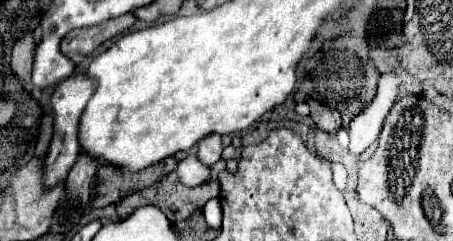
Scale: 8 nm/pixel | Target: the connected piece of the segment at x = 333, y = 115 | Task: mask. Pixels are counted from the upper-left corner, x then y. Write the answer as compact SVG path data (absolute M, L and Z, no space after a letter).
M308 99L308 105L310 105L310 119L316 123L318 129L322 129L326 133L340 129L342 119L340 119L340 113L336 109L330 109L330 107L326 107L318 101L312 101L312 99Z

